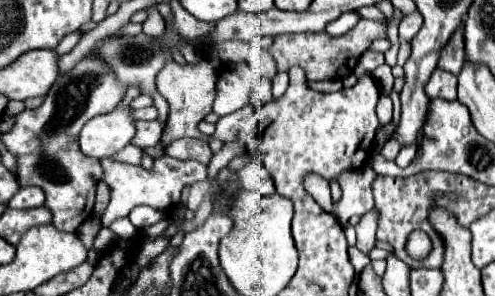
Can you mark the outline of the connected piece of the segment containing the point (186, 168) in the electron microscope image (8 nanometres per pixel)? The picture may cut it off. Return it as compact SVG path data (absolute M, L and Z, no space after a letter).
M164 155L162 159L156 159L152 169L144 169L142 165L118 163L112 159L102 159L102 165L104 165L104 181L110 185L111 192L109 204L101 216L103 227L110 226L110 223L118 218L127 217L138 205L151 205L154 209L170 209L172 205L180 203L180 193L186 185L206 179L204 163L198 163L194 159L178 161L168 155Z

